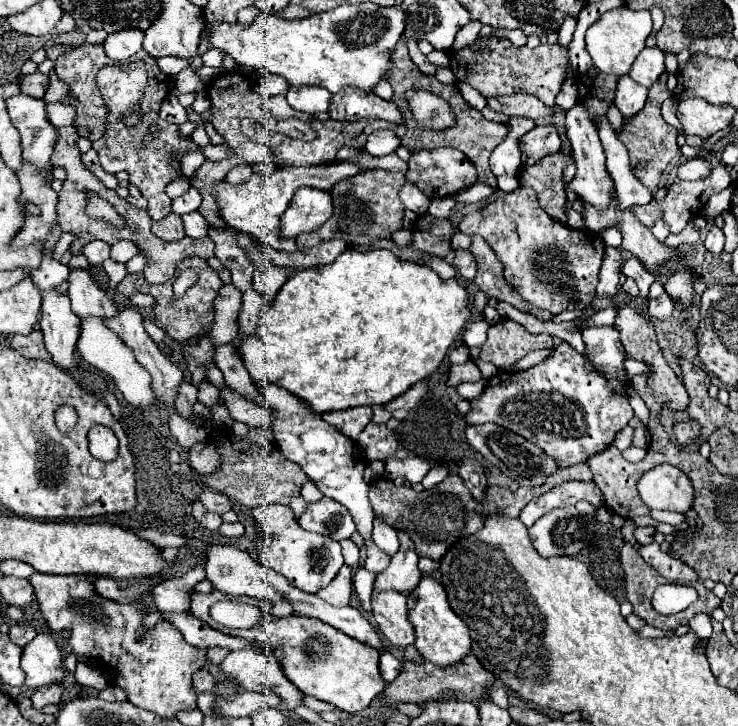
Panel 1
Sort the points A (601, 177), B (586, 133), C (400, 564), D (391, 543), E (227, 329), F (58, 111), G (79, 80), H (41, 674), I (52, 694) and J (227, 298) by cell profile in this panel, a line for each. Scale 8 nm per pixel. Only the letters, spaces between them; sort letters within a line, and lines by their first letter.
A B
C
D
E J
F
G
H
I

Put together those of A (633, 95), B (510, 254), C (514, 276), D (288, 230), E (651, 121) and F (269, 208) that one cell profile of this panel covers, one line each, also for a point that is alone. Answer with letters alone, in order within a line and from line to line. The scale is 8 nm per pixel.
A
B C
D
E
F

